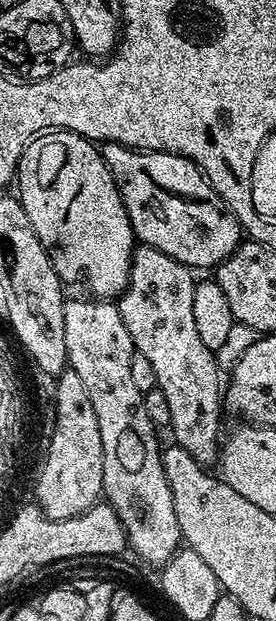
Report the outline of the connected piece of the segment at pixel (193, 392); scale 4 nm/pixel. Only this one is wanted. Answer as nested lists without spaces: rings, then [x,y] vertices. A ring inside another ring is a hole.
[[[143,244],[137,245],[132,255],[128,287],[120,295],[118,305],[122,316],[122,324],[126,324],[126,332],[130,332],[135,353],[146,356],[146,360],[150,360],[150,364],[154,368],[156,385],[159,390],[166,392],[166,400],[170,403],[170,420],[172,421],[170,433],[176,437],[173,438],[175,445],[181,446],[186,452],[190,452],[190,456],[194,456],[194,460],[198,460],[201,464],[209,464],[208,462],[215,463],[217,461],[222,450],[222,434],[220,438],[220,410],[222,414],[222,378],[220,382],[220,374],[222,374],[222,370],[221,367],[216,365],[214,351],[206,348],[206,344],[202,344],[202,339],[198,337],[198,327],[194,324],[194,288],[197,279],[192,278],[192,274],[193,271],[189,267],[183,266],[178,260],[174,260],[174,256],[166,256],[166,252],[158,252],[158,248],[150,248]]]

